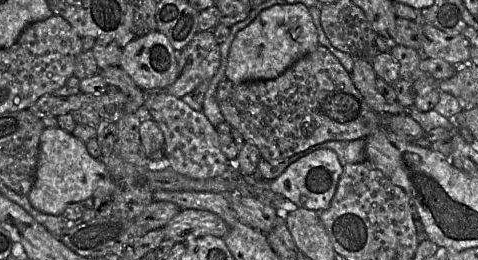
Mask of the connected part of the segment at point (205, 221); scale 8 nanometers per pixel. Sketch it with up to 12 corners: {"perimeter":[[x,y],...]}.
{"perimeter":[[180,210],[162,229],[175,243],[206,235],[224,238],[218,215]]}

